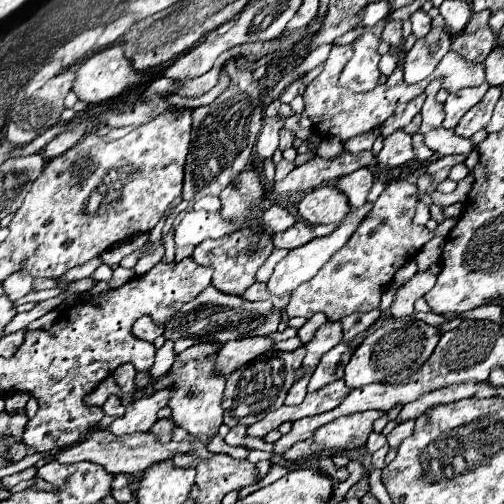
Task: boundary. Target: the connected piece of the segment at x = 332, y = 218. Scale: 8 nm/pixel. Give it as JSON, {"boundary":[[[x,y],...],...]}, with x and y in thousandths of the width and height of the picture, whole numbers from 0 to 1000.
{"boundary":[[[633,369],[605,385],[589,409],[597,433],[613,444],[677,440],[692,421],[692,397],[665,369]]]}

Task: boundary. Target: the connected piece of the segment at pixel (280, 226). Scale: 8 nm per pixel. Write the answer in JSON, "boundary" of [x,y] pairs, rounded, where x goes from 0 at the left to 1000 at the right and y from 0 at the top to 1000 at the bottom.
{"boundary":[[[542,405],[538,413],[526,417],[526,425],[522,425],[522,440],[526,440],[526,448],[534,448],[542,460],[562,460],[565,452],[577,452],[589,437],[585,437],[581,425],[569,421],[562,409]]]}

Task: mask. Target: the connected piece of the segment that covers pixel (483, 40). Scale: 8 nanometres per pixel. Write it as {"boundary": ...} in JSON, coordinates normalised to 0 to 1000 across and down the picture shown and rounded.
{"boundary":[[[962,52],[935,71],[915,67],[915,71],[899,75],[895,95],[903,103],[911,103],[919,115],[927,115],[931,123],[958,123],[970,111],[970,103],[978,99],[978,67],[974,67],[970,52]]]}

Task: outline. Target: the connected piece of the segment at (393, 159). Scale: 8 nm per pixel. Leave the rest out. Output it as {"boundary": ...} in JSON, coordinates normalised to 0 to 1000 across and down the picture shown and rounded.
{"boundary":[[[788,258],[776,270],[768,270],[760,298],[748,306],[752,329],[772,329],[772,333],[808,325],[815,317],[823,317],[819,282],[815,282],[815,270],[804,266],[800,258]]]}

